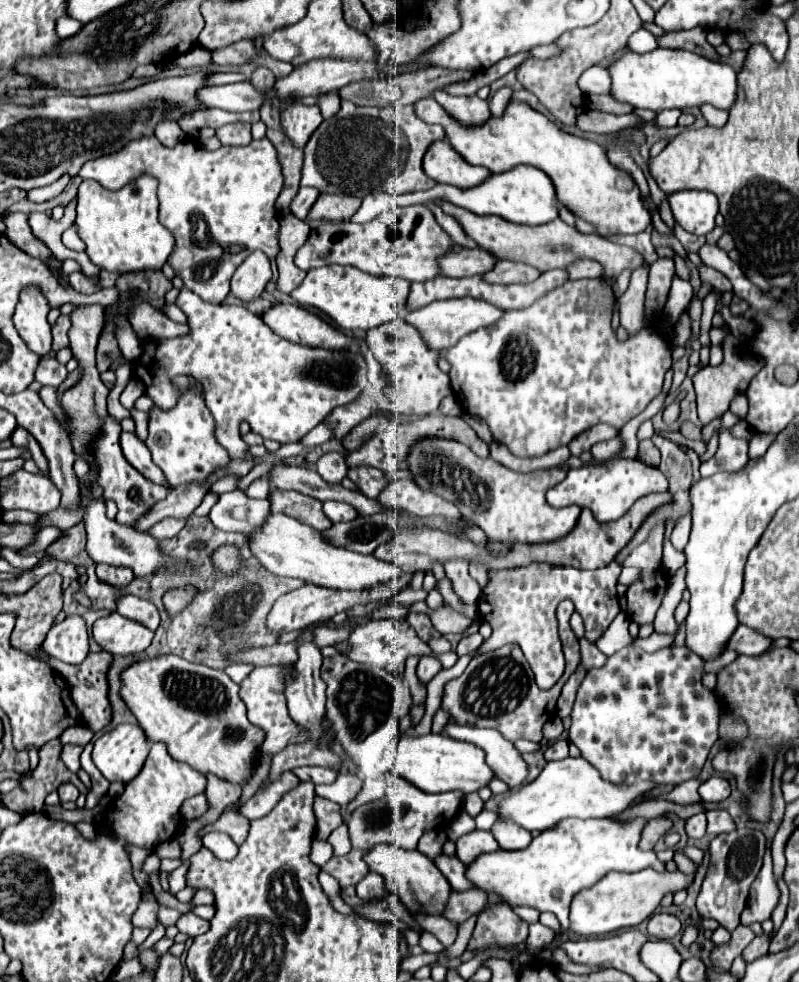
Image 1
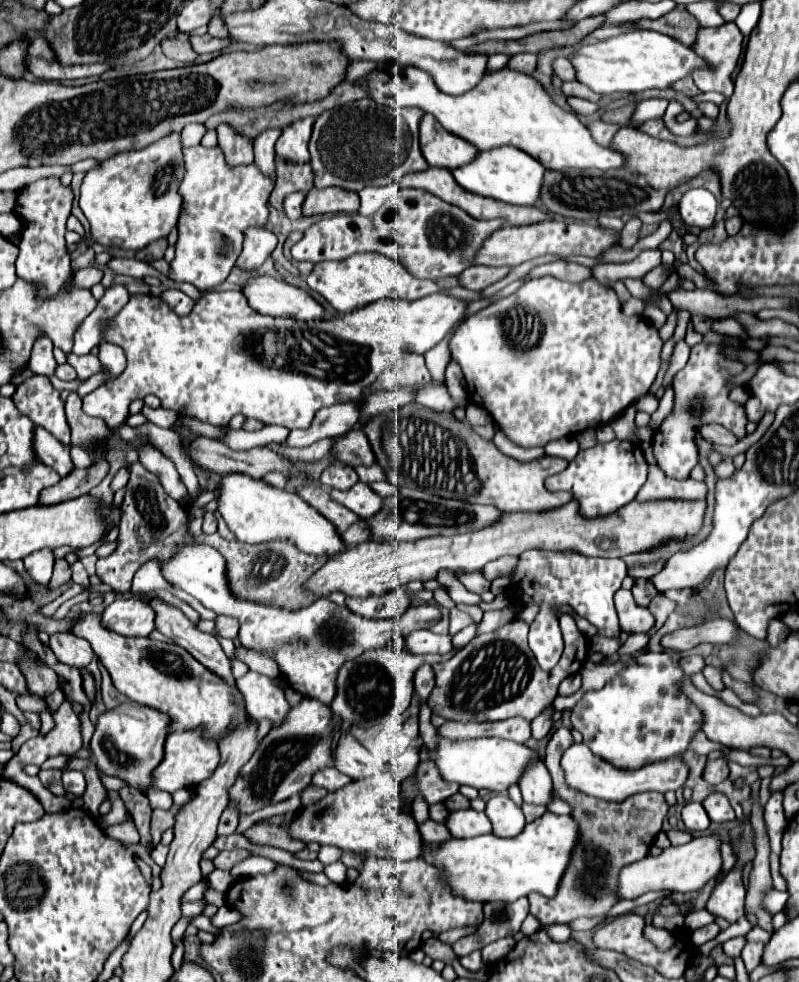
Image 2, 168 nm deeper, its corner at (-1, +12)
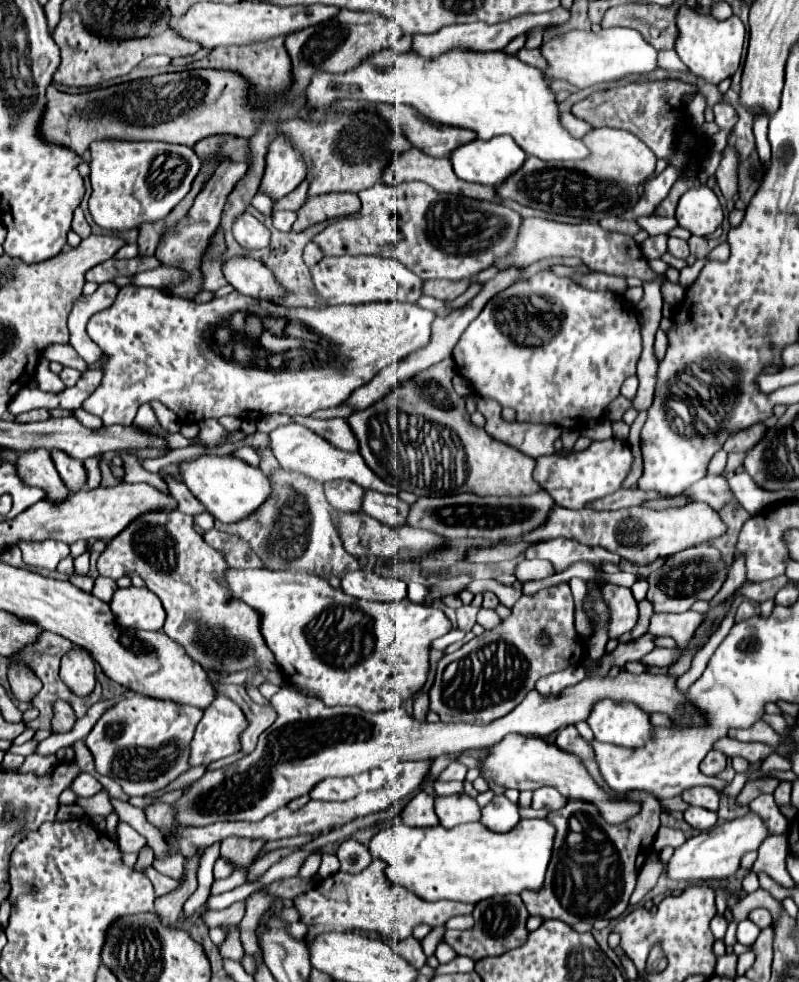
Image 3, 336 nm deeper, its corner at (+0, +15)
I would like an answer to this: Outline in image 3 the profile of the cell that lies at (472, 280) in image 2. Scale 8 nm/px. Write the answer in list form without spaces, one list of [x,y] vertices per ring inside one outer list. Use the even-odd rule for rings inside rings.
[[[443,279],[425,281],[423,283],[423,295],[431,295],[431,297],[441,299],[441,301],[453,301],[455,297],[465,293],[467,287],[469,287],[469,281],[457,281],[457,283],[443,281]]]

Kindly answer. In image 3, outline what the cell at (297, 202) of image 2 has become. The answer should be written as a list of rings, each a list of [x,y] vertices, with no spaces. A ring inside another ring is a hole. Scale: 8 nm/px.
[[[273,211],[273,227],[279,231],[291,231],[295,223],[293,211]]]

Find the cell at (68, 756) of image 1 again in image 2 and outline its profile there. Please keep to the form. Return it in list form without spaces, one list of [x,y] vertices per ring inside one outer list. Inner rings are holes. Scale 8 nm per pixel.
[[[68,700],[62,702],[62,706],[54,712],[54,730],[50,730],[46,736],[32,738],[22,744],[18,754],[4,766],[2,776],[10,782],[22,784],[24,782],[24,772],[22,768],[26,764],[36,764],[40,766],[46,758],[66,754],[72,756],[82,748],[82,726],[80,718],[74,714],[72,704]]]

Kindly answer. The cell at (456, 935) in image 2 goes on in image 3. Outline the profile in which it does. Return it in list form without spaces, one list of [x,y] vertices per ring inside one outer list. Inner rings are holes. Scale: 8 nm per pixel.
[[[465,915],[465,917],[453,917],[447,921],[447,929],[471,929],[475,924],[475,921],[471,915]]]

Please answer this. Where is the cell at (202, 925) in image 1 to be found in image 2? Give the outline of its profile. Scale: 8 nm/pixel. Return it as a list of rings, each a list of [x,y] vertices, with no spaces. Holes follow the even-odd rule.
[[[222,906],[222,908],[218,908],[218,912],[210,918],[210,922],[212,922],[216,928],[228,926],[228,924],[238,922],[238,920],[240,920],[240,914],[238,914],[236,910],[232,912],[232,908],[230,908],[230,906]]]

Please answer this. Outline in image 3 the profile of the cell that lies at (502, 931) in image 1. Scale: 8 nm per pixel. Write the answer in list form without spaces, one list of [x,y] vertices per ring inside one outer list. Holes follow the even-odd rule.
[[[505,895],[505,897],[491,897],[485,901],[479,901],[473,911],[475,927],[469,931],[445,931],[445,943],[455,949],[457,955],[465,955],[471,959],[483,959],[487,955],[503,955],[511,949],[517,949],[527,941],[527,909],[519,895]]]

